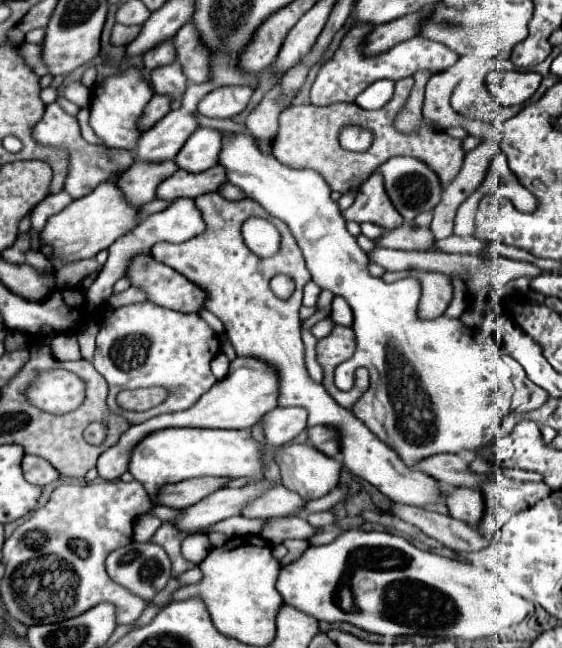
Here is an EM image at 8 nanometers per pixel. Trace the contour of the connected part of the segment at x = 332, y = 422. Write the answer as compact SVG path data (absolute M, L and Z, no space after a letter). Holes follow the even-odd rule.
M207 192L203 196L197 196L195 204L205 218L207 226L205 232L181 244L171 242L155 244L153 246L155 260L171 266L187 280L199 284L199 288L205 290L207 294L205 308L223 322L225 334L231 346L235 348L237 356L257 358L275 370L275 374L279 376L279 406L301 406L309 412L307 426L321 424L337 430L341 444L339 452L345 458L343 464L355 476L373 484L393 502L425 508L429 504L445 500L449 494L449 488L445 484L441 484L439 480L435 480L425 472L409 470L399 460L399 456L389 446L379 442L377 436L371 430L367 430L367 426L349 408L337 404L327 394L323 384L315 384L315 380L311 380L305 368L305 346L301 340L301 320L299 320L303 286L311 280L311 274L305 268L303 254L299 252L299 246L291 236L289 228L281 220L269 216L269 212L251 198L231 202L219 196L217 192ZM249 216L267 218L279 230L281 248L275 256L261 258L245 246L241 236L241 224ZM281 272L289 272L289 276L297 284L297 290L289 300L281 300L269 290L269 280Z

